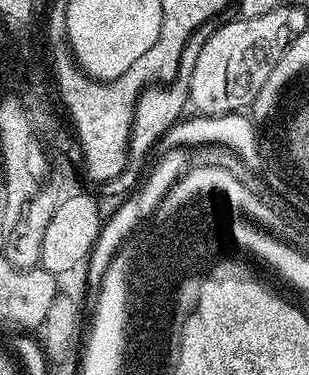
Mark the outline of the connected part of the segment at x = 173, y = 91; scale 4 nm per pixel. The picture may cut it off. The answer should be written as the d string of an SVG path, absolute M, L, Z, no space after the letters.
M219 17L201 23L201 27L197 27L197 31L193 31L193 35L189 35L189 43L185 43L185 51L181 51L179 70L175 78L166 83L156 83L140 93L139 101L135 104L135 119L131 124L131 139L127 143L127 167L121 176L106 182L105 189L108 194L119 192L127 195L140 184L141 178L148 168L147 160L150 159L151 152L154 149L156 151L166 132L184 116L183 108L189 105L191 97L191 80L193 79L193 67L197 67L197 55L201 55L201 47L205 47L209 35L217 32L220 24Z

